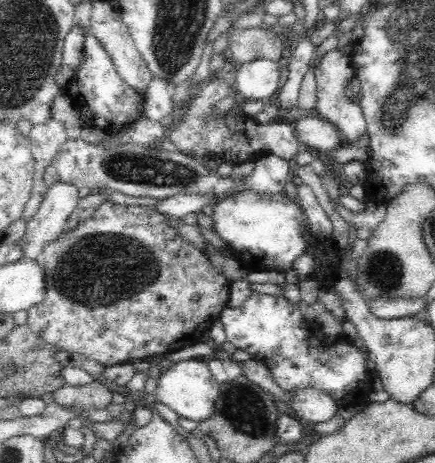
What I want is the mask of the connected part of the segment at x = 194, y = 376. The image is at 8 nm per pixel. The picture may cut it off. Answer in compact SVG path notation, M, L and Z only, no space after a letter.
M190 358L180 362L169 362L166 370L157 379L156 396L149 396L147 405L158 401L174 410L178 417L202 423L215 412L219 386L220 384L209 369L208 359Z

